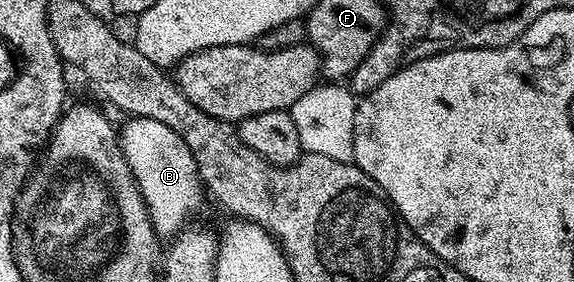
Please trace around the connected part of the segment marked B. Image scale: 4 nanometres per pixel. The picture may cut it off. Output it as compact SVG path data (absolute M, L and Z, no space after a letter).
M128 117L123 129L119 130L120 150L124 152L124 158L128 161L130 171L142 191L144 201L148 204L148 213L152 217L152 225L157 234L175 235L185 228L186 222L200 209L200 204L206 198L206 190L201 182L200 174L196 172L194 155L190 155L190 147L186 147L184 140L166 123L158 123L158 119L146 119L145 117Z

